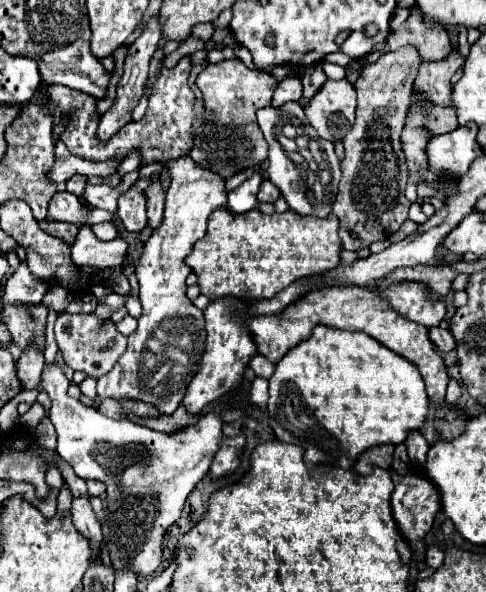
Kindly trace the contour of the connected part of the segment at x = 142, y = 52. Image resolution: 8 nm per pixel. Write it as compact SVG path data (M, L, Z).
M154 17L144 33L128 47L128 55L124 59L124 73L118 81L118 87L116 87L116 99L112 103L112 107L100 117L100 125L96 129L96 135L100 135L102 141L108 141L112 139L112 135L116 135L116 131L120 131L120 127L124 127L124 123L130 121L132 117L132 111L134 107L138 105L140 97L144 95L144 87L146 87L146 81L148 81L148 65L150 65L150 59L158 47L158 41L160 41L160 25L158 25L158 17Z

